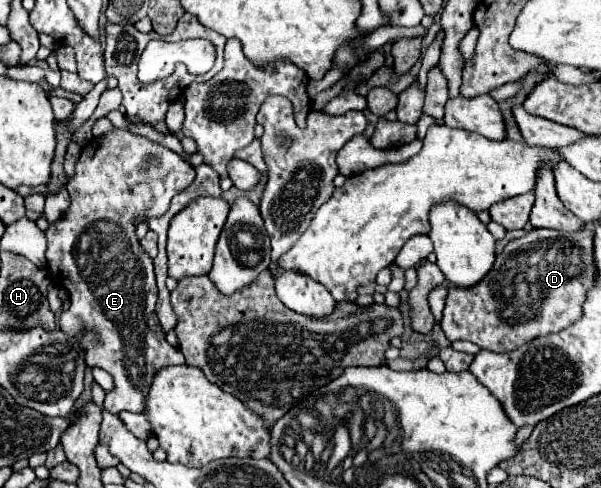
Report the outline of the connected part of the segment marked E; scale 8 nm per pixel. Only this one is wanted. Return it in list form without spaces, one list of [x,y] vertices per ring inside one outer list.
[[[116,128],[100,138],[94,138],[90,140],[84,148],[82,148],[82,154],[80,154],[80,160],[76,164],[76,174],[74,178],[66,184],[68,192],[70,192],[70,208],[56,220],[48,226],[48,230],[44,232],[46,234],[46,240],[48,240],[48,250],[46,250],[46,260],[48,260],[48,272],[52,276],[52,282],[58,284],[62,282],[62,286],[68,290],[70,294],[70,308],[62,312],[60,316],[60,328],[68,334],[68,336],[74,336],[82,348],[84,348],[84,360],[88,366],[98,366],[98,368],[104,368],[112,378],[114,378],[114,388],[110,392],[106,392],[106,398],[104,398],[104,408],[108,408],[108,412],[112,414],[118,414],[122,410],[130,410],[130,412],[142,412],[142,402],[146,398],[146,390],[150,388],[150,378],[162,368],[162,366],[170,366],[170,364],[184,364],[184,358],[178,350],[174,350],[168,342],[166,342],[166,334],[158,322],[158,314],[156,314],[156,280],[154,280],[154,268],[152,268],[152,258],[142,250],[136,234],[134,234],[134,228],[138,222],[144,220],[144,216],[160,216],[168,210],[170,206],[170,200],[174,194],[178,194],[180,190],[184,190],[186,186],[190,186],[190,182],[194,180],[194,168],[182,160],[176,152],[156,144],[156,142],[150,142],[148,138],[144,136],[136,136],[136,134],[130,134],[128,130],[122,130],[122,128]]]

